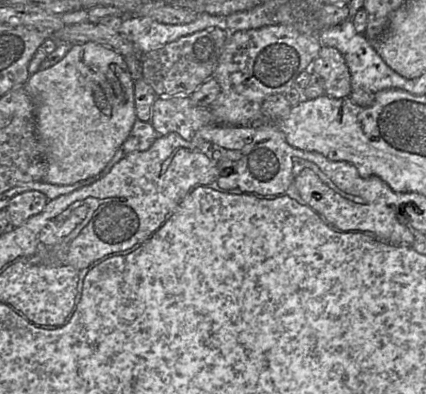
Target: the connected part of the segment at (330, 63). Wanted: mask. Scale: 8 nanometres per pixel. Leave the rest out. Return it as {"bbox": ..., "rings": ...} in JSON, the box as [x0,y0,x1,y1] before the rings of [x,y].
{"bbox":[310,45,352,99],"rings":[[[322,45],[310,71],[324,80],[325,95],[335,99],[350,96],[352,87],[349,68],[336,48]]]}

